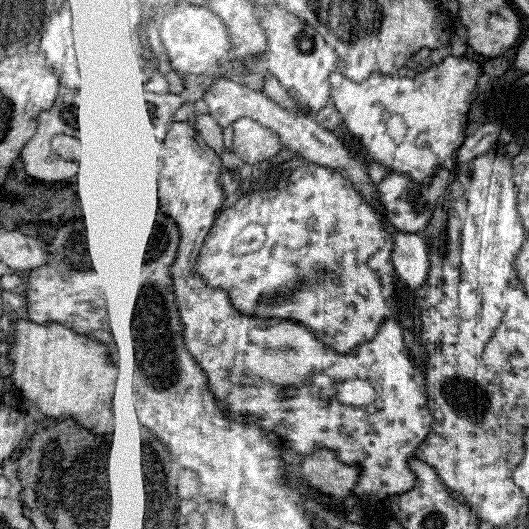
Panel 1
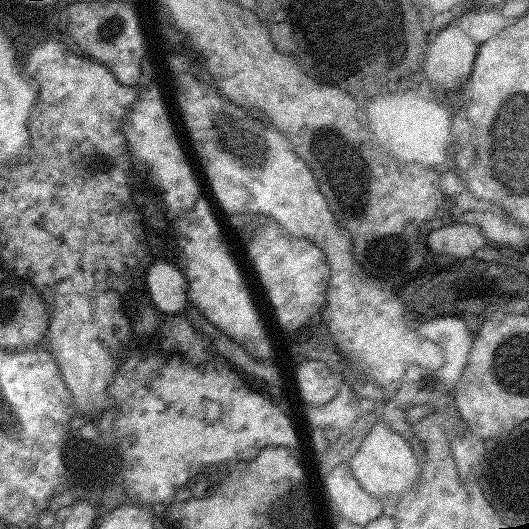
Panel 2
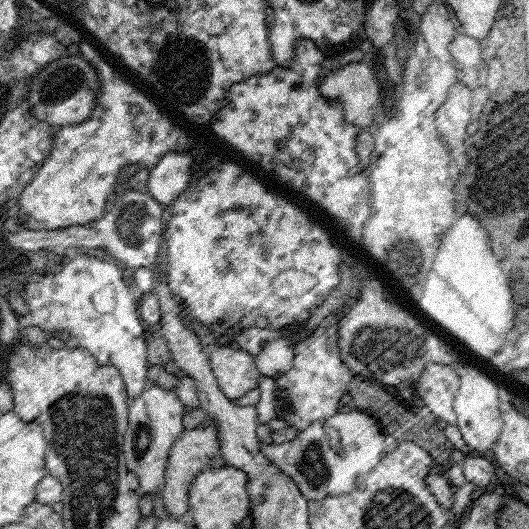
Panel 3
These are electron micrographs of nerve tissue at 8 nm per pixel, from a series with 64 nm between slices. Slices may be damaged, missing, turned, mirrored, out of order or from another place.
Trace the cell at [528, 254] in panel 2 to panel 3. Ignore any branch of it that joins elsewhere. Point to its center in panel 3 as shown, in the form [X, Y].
[479, 471]

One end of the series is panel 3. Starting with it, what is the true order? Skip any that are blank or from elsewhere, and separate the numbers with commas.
3, 1, 2

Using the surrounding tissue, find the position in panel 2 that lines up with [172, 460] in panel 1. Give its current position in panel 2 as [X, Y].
[302, 57]

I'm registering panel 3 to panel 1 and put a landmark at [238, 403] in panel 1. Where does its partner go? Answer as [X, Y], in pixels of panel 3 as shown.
[358, 193]

